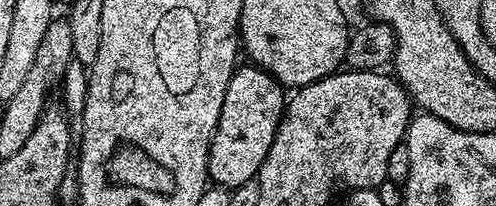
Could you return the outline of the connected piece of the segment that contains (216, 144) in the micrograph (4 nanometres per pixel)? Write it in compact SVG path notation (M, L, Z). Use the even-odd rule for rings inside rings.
M239 67L228 82L224 106L220 110L218 125L210 143L208 176L222 190L233 190L241 184L251 183L257 177L284 111L283 85L260 67L245 67Z

